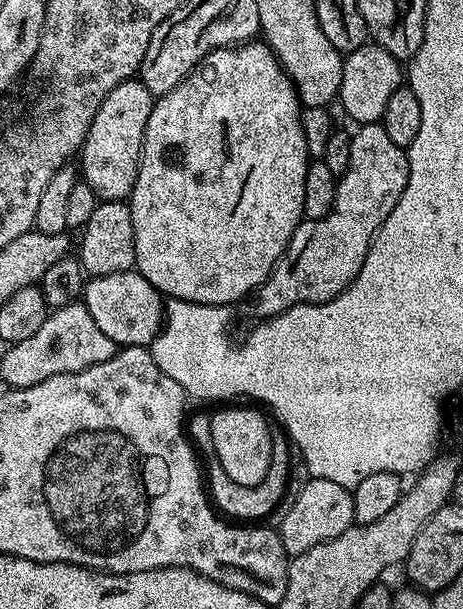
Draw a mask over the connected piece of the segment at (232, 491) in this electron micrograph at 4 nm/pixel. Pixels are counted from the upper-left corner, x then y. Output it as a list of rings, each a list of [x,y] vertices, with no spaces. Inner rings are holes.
[[[206,412],[204,414],[195,413],[192,417],[190,414],[185,429],[189,434],[192,446],[197,450],[198,456],[201,458],[201,469],[205,474],[205,489],[209,494],[212,506],[224,518],[234,519],[239,523],[259,523],[262,522],[259,521],[262,517],[263,520],[270,518],[271,513],[283,500],[283,494],[287,489],[288,469],[291,466],[287,434],[282,431],[274,434],[271,443],[271,462],[265,479],[261,479],[261,483],[257,483],[253,487],[241,487],[237,483],[233,483],[233,479],[229,479],[229,475],[225,475],[225,471],[221,467],[221,459],[217,459],[217,450],[213,447],[210,416]]]

